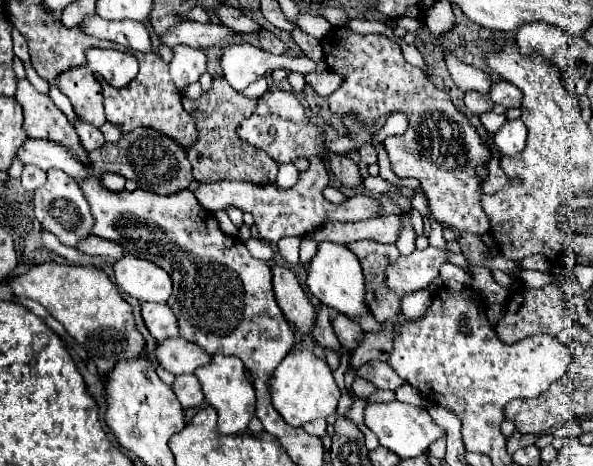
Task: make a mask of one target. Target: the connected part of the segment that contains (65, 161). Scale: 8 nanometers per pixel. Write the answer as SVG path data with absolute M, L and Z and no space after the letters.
M26 139L26 143L18 147L16 157L20 159L22 165L36 165L44 171L58 167L76 181L86 177L86 169L82 169L82 165L78 165L78 161L74 161L74 157L70 157L70 153L62 149L62 145L54 145L52 141Z

